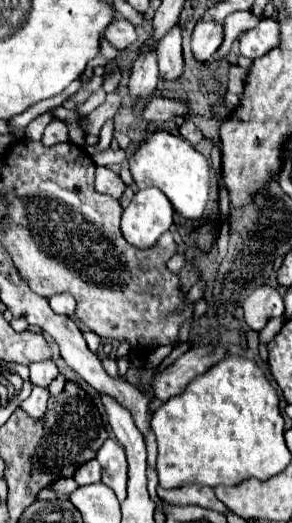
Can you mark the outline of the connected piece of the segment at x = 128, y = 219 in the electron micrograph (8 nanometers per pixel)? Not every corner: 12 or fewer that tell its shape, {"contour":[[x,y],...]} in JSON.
{"contour":[[140,189],[122,213],[122,235],[150,249],[172,225],[160,189]]}

